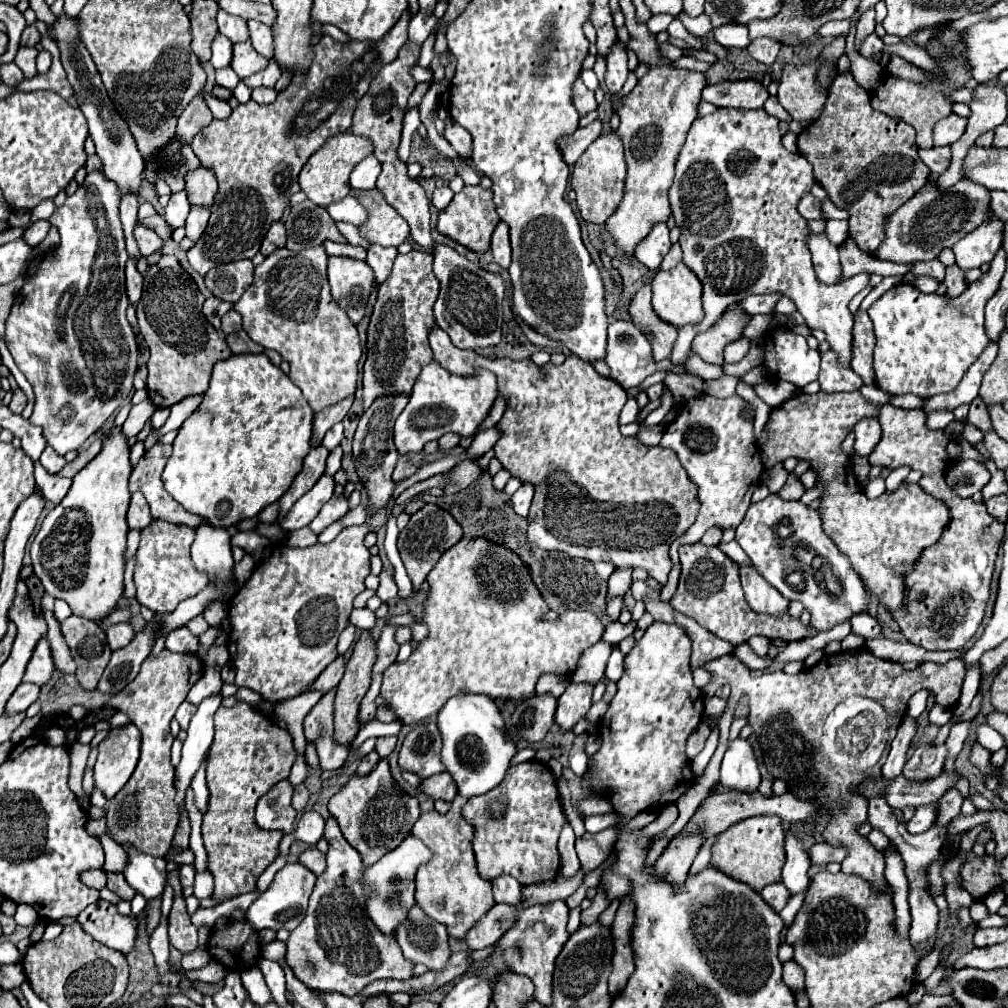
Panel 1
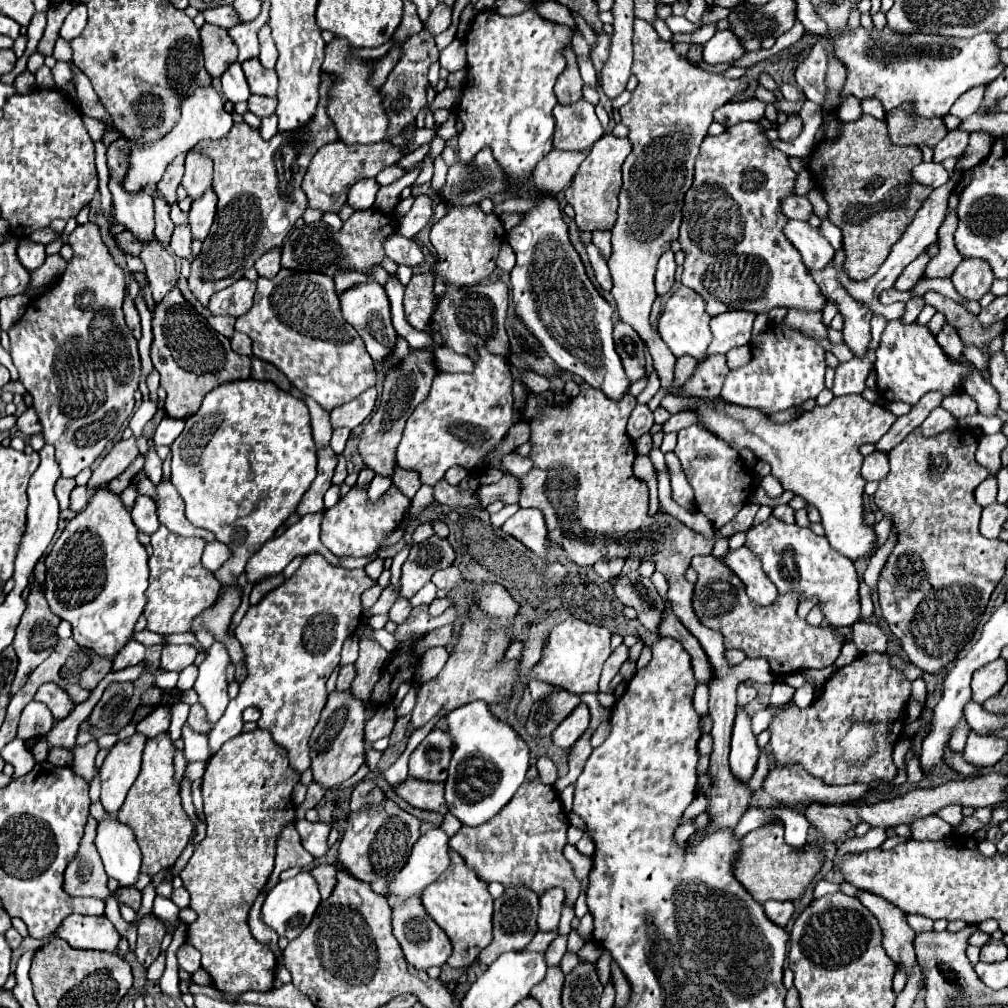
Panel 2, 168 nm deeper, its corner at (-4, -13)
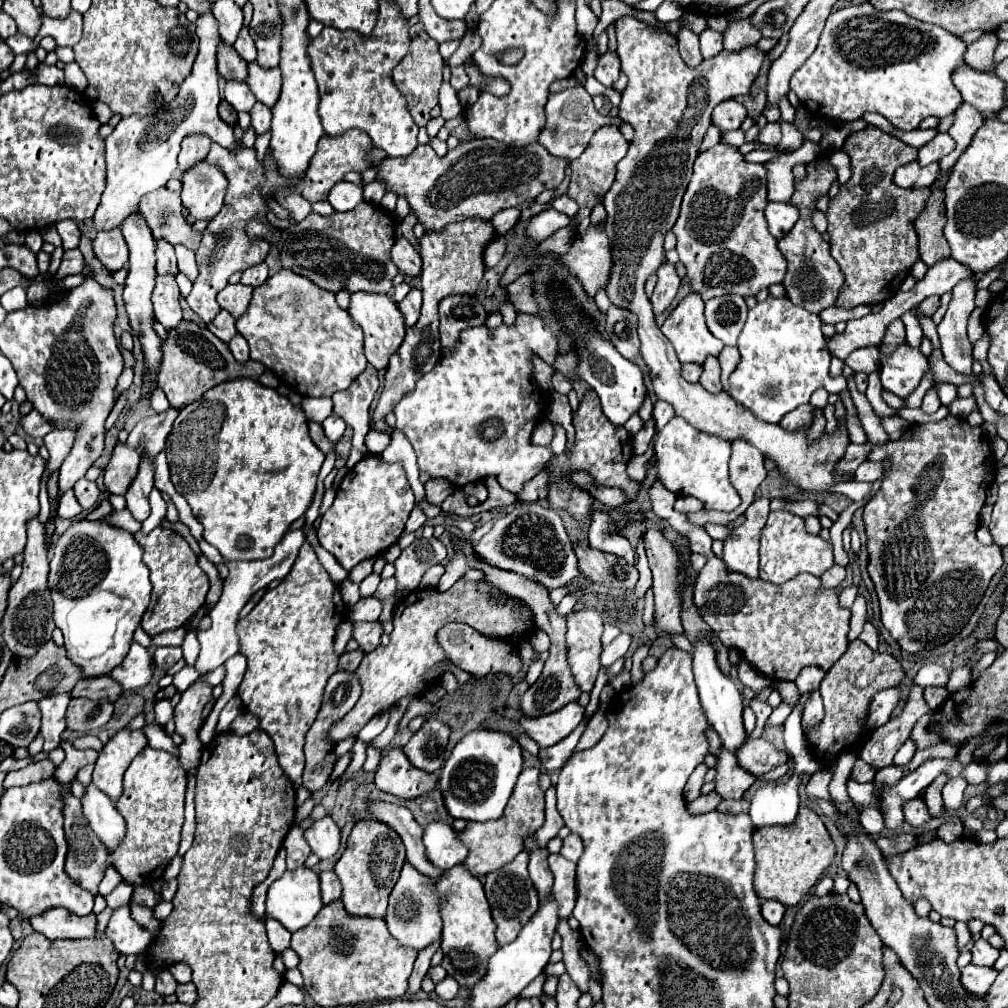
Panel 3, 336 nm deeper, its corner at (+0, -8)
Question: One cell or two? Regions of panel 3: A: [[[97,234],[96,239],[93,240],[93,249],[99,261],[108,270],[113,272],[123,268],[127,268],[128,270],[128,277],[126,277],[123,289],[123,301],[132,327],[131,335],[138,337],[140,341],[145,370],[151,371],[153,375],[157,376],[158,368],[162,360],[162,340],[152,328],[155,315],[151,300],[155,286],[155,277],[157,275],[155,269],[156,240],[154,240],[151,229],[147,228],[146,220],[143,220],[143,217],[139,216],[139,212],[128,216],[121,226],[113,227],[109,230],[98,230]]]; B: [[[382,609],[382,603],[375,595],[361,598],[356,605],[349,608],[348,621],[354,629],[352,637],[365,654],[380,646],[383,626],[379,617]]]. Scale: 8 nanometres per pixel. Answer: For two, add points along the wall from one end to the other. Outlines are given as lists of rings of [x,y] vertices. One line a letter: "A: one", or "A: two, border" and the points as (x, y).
A: two, border (121, 226), (121, 233), (128, 249), (127, 267)
B: two, border (378, 621), (353, 621), (351, 623)

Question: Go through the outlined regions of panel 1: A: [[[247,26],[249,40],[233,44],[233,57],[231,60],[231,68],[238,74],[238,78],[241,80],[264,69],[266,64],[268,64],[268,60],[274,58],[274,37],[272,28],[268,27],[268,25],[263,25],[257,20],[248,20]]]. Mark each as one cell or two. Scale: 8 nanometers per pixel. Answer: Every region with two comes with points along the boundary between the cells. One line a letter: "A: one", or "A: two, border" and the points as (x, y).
A: two, border (248, 40), (257, 50), (268, 59)

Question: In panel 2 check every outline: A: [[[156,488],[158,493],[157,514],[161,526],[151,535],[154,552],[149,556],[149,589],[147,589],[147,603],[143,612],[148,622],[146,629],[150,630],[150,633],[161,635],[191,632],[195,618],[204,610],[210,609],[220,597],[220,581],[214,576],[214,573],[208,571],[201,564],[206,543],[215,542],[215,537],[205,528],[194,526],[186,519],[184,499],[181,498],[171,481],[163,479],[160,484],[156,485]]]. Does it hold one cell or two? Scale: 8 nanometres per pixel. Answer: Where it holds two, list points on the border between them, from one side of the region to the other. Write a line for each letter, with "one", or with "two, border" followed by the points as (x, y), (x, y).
A: two, border (161, 526), (165, 525), (174, 533), (180, 535), (202, 537), (207, 542)

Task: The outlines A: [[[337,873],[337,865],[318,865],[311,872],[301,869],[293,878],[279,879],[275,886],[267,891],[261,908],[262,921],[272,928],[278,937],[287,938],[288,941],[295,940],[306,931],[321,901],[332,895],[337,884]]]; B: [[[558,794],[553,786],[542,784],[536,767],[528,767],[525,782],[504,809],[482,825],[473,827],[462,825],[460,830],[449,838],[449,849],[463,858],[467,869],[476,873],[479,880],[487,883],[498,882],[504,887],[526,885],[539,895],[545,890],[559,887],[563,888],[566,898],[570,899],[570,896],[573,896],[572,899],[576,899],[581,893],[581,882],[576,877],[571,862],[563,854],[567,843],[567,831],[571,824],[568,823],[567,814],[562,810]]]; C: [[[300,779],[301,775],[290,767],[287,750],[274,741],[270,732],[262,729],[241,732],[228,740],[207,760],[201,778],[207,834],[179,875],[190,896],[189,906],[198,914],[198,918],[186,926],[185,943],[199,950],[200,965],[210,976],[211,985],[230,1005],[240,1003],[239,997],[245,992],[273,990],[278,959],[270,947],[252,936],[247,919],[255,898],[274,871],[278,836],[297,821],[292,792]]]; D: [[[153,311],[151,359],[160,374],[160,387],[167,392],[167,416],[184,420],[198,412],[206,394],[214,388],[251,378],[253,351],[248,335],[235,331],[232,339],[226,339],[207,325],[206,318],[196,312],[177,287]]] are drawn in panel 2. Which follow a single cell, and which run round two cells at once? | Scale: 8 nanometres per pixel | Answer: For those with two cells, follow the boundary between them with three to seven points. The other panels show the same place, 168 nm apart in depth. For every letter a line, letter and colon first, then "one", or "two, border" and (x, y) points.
A: two, border (310, 872), (317, 885), (323, 898)
B: one
C: one
D: two, border (231, 339), (230, 345), (238, 353), (250, 357)

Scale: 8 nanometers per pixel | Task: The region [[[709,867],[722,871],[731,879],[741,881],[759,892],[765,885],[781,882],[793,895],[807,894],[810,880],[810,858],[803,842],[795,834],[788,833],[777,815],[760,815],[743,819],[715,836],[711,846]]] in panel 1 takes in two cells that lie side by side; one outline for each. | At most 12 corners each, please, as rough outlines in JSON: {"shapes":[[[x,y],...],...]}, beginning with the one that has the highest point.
{"shapes":[[[777,815],[743,819],[715,836],[709,867],[759,892],[781,882]],[[785,834],[781,883],[793,895],[807,894],[810,858],[803,842]]]}

